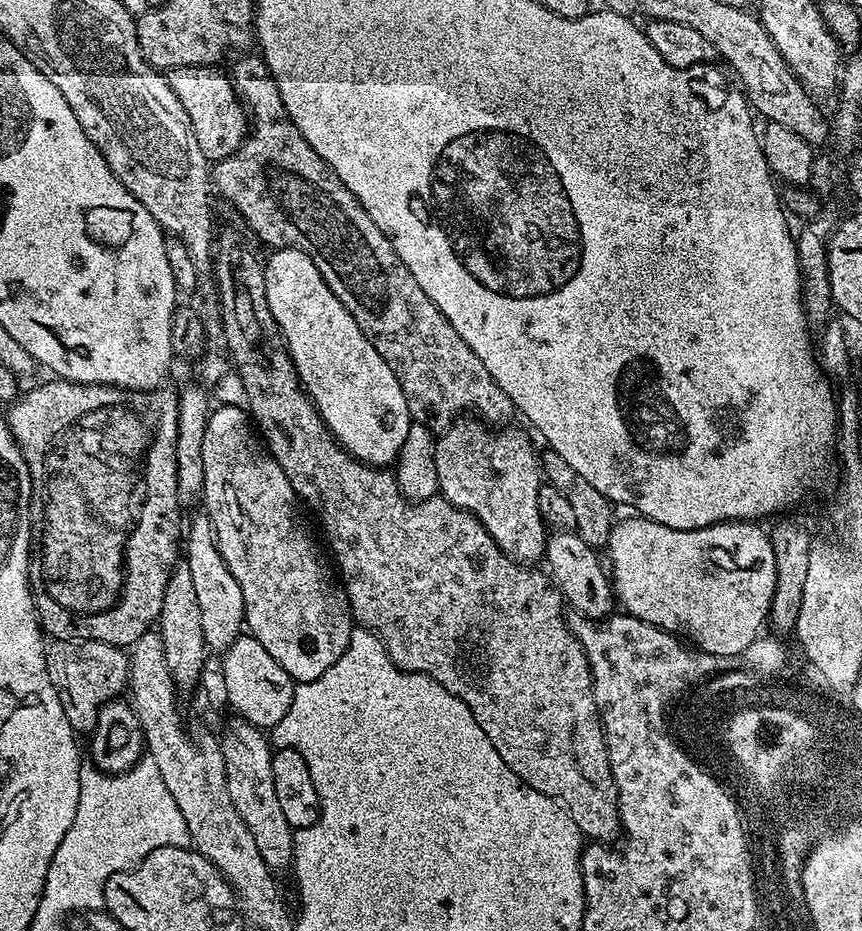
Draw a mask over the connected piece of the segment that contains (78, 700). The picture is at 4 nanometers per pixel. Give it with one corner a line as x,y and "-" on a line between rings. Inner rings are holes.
52,640
44,649
52,684
66,697
66,718
78,734
91,733
101,708
125,695
128,656
123,647
97,640

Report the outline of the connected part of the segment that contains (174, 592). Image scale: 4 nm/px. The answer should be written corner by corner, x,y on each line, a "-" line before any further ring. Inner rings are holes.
177,563
166,582
166,590
162,594
162,610
158,621
158,631
162,638
162,650
166,650
166,670
170,670
170,678
181,693
188,692
199,685
203,662
206,657
206,645
202,634
202,610
198,610
198,597
194,591
194,578
190,578
187,563

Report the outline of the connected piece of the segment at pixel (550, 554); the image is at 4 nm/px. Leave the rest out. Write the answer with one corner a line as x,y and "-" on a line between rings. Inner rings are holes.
556,530
547,537
543,559
552,571
551,583
560,589
567,607
585,620
603,620
614,612
614,589
609,576
600,565
597,549
583,541
575,530

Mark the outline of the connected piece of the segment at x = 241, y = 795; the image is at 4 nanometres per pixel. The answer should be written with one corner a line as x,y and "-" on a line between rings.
233,719
229,722
224,736
219,737
226,770
226,790
230,790
230,802
234,802
234,810
238,810
250,834
254,834
254,843
258,846
266,866
273,870
291,869
294,829
282,815
282,805
278,802
278,793
274,790
273,745
261,729
255,728
244,719

